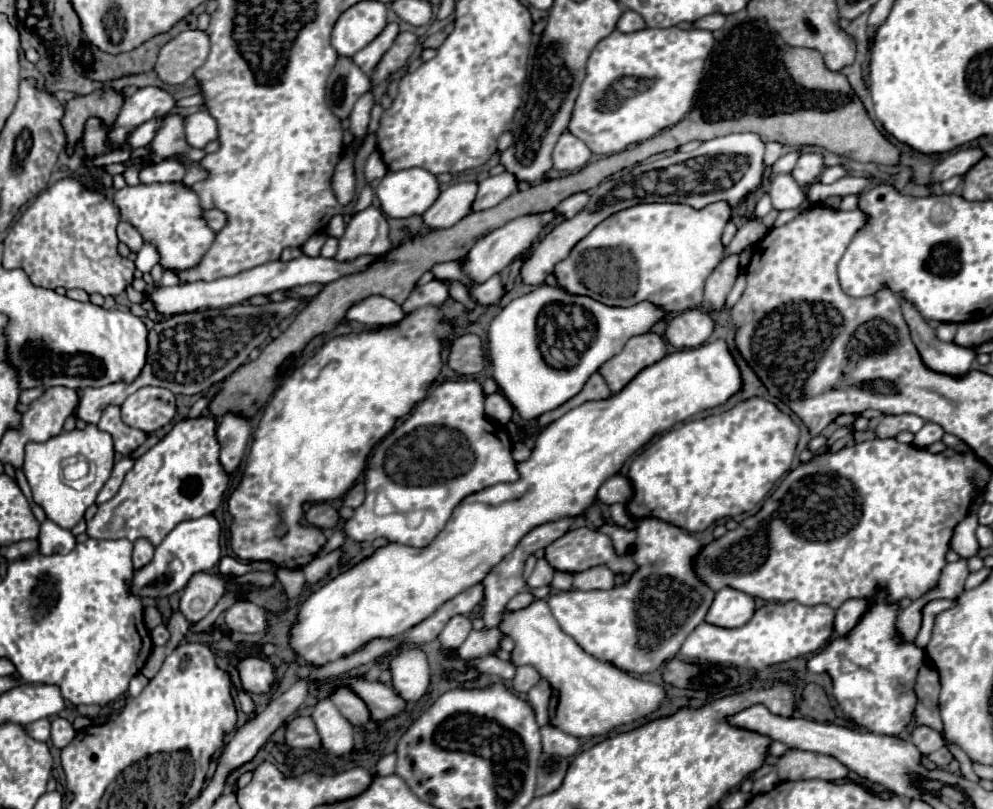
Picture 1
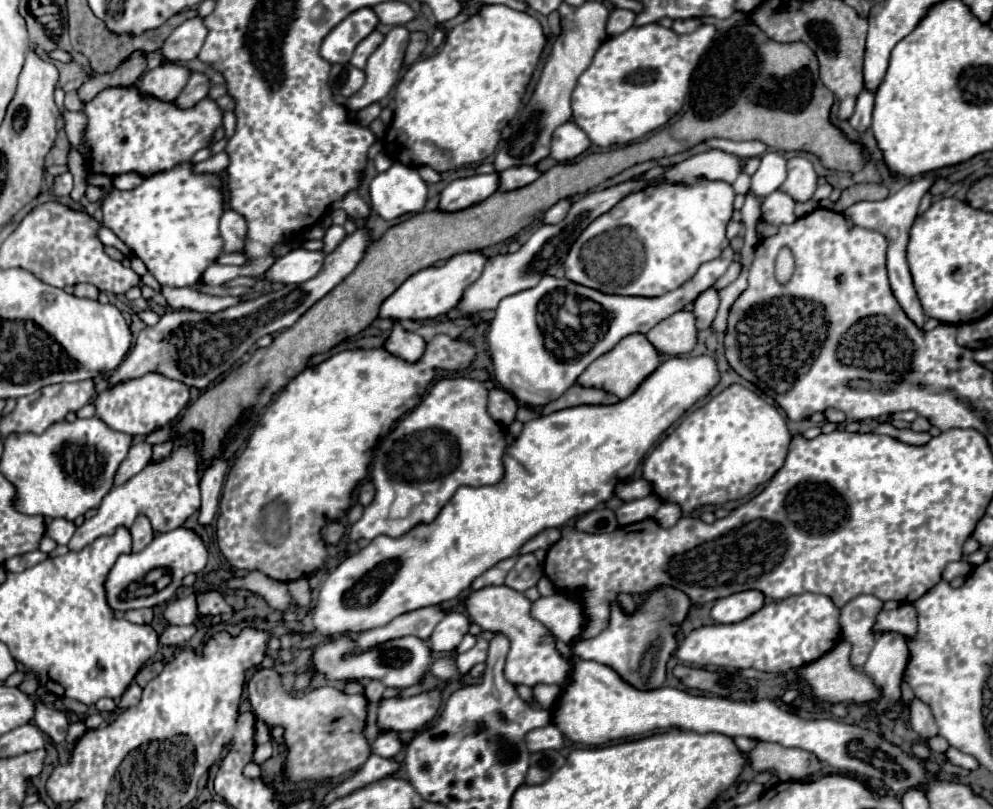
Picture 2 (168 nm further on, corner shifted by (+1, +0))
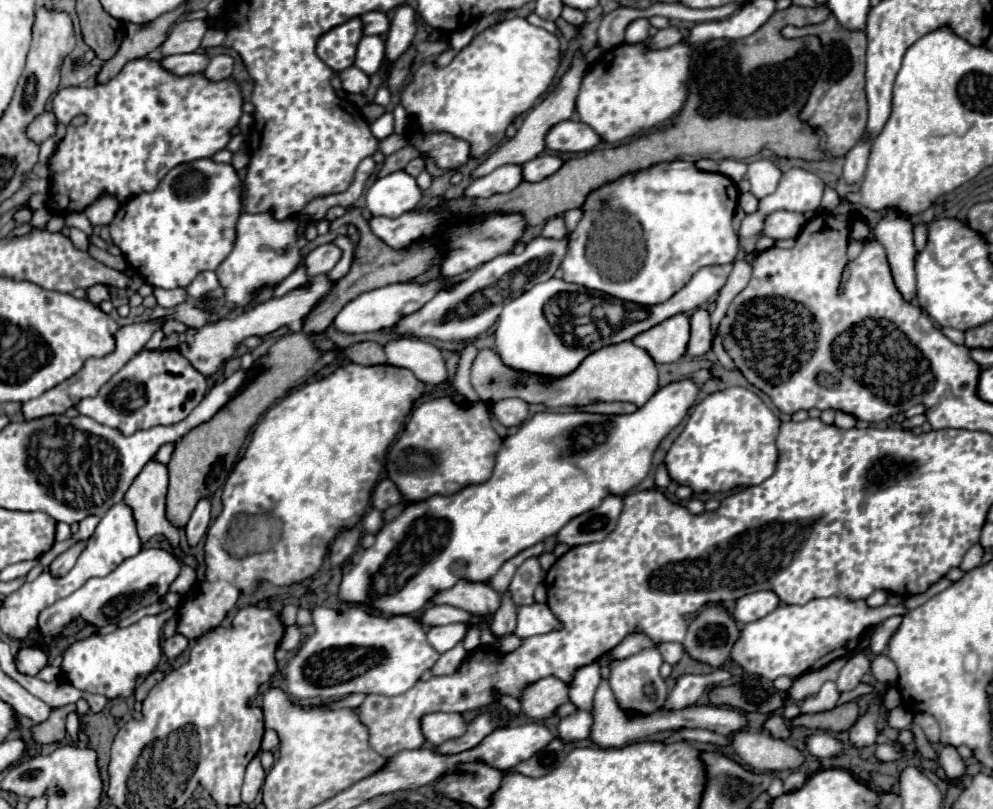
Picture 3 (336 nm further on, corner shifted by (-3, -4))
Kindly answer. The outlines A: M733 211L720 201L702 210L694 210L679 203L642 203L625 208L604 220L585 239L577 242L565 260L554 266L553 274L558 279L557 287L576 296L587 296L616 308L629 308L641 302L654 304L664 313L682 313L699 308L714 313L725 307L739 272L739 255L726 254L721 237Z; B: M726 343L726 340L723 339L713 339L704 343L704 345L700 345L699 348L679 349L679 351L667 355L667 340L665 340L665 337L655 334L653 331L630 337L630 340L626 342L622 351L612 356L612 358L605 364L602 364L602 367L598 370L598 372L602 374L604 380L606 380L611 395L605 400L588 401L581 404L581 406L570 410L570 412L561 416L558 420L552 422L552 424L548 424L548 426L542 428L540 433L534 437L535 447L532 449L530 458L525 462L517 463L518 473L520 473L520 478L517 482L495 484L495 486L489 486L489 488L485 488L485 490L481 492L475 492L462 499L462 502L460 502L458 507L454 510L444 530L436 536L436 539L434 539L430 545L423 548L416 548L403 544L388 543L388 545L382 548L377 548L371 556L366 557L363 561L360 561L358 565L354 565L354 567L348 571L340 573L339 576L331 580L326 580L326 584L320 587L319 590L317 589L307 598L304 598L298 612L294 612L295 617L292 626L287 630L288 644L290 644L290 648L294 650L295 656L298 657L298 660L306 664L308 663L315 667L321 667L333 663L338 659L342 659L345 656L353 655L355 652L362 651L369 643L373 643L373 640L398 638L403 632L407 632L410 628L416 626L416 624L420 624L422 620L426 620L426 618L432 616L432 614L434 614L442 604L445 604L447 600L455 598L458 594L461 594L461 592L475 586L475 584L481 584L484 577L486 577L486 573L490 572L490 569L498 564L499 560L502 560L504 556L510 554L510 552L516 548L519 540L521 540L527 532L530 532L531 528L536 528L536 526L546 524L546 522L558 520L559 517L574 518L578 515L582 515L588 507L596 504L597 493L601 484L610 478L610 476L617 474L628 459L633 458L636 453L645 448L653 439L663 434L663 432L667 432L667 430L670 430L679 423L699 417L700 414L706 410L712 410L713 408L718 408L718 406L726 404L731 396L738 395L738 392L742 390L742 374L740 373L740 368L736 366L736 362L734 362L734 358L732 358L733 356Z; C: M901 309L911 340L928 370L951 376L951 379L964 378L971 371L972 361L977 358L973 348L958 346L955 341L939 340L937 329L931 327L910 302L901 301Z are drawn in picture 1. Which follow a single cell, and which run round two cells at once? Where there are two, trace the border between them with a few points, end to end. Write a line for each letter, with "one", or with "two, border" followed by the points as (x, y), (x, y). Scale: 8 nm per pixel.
A: two, border (725, 253), (705, 278), (703, 298), (700, 302), (701, 306)
B: two, border (667, 355), (638, 371), (617, 392), (611, 393)
C: one

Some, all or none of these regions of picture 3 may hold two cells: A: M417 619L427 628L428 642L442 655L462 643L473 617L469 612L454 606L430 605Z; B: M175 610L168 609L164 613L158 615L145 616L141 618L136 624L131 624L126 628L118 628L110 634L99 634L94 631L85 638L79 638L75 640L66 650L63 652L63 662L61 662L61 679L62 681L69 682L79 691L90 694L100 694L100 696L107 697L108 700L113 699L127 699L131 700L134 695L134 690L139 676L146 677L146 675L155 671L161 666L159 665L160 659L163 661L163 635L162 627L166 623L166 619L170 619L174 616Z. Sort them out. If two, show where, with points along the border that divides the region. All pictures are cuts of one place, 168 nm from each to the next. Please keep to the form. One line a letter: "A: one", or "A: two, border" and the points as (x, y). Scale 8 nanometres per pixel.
A: two, border (468, 623), (451, 622), (427, 628)
B: one

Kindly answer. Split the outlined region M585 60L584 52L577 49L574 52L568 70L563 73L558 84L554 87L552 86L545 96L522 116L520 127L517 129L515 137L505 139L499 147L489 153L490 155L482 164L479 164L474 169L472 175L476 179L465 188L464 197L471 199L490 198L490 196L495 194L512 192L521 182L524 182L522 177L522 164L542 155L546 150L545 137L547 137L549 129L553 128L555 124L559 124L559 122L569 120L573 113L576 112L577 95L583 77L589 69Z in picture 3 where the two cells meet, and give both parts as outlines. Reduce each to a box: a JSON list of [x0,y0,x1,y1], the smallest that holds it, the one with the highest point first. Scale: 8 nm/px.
[[472,49,589,177],[464,164,524,199]]

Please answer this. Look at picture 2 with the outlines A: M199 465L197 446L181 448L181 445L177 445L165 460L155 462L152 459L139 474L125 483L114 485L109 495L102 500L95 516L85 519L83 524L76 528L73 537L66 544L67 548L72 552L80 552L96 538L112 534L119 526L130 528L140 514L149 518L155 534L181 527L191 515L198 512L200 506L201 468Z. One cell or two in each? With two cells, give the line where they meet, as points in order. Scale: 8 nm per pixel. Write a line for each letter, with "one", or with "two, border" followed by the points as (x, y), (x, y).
A: one

